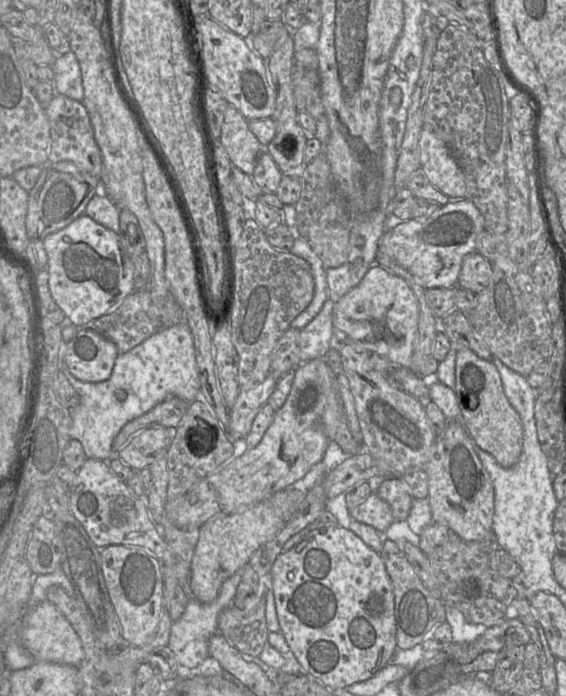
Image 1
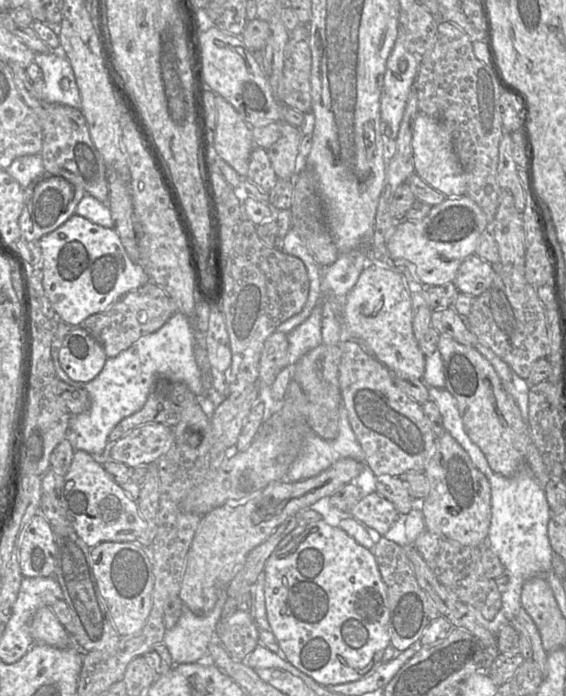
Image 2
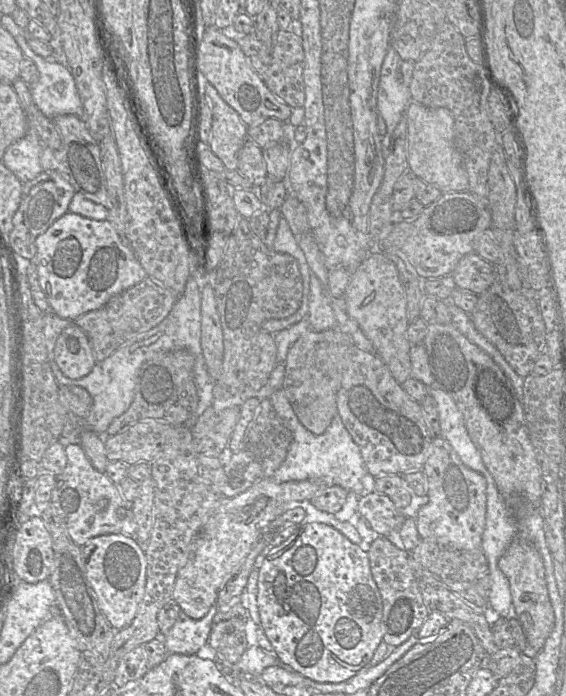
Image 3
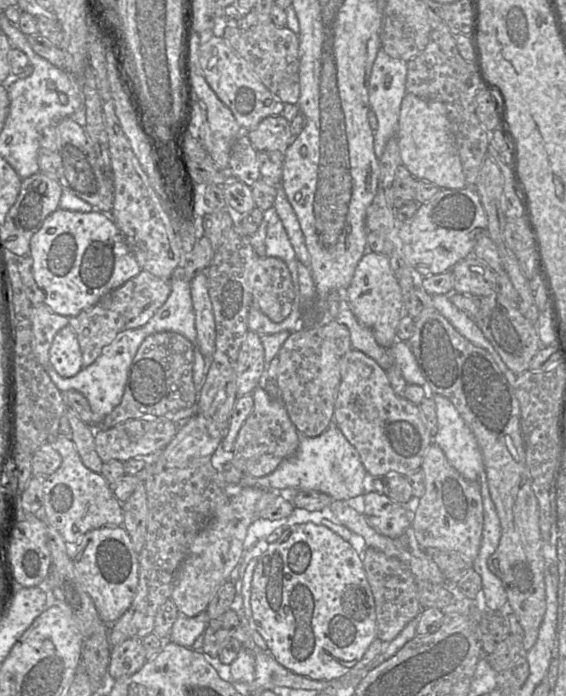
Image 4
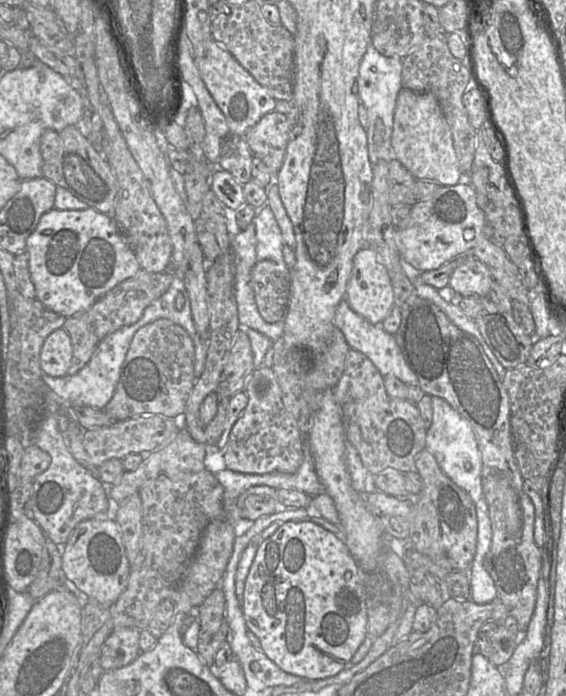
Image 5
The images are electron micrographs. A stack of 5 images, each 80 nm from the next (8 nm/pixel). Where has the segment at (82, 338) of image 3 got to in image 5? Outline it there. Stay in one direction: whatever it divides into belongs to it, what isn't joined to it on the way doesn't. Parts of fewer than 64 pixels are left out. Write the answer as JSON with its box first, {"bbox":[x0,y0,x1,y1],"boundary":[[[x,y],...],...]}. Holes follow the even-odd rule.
{"bbox":[40,328,73,377],"boundary":[[[59,328],[45,340],[40,353],[42,371],[51,377],[67,376],[71,365],[73,349],[69,334]]]}

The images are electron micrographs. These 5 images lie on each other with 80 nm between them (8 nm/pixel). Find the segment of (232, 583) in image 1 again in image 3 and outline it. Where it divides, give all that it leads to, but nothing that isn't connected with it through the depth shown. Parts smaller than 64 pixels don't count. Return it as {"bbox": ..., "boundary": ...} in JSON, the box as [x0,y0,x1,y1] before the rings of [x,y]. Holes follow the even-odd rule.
{"bbox":[161,602,217,655],"boundary":[[[216,602],[201,619],[192,619],[180,611],[167,635],[161,636],[167,651],[175,654],[196,655],[203,646],[207,645],[213,618],[217,612]]]}

